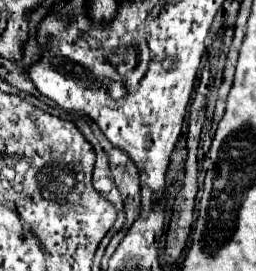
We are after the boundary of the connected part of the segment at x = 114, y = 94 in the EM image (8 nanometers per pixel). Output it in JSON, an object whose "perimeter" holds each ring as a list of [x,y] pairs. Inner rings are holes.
{"perimeter":[[[106,79],[106,87],[108,87],[108,95],[110,95],[112,99],[122,99],[122,97],[126,97],[126,87],[124,87],[120,81]]]}

